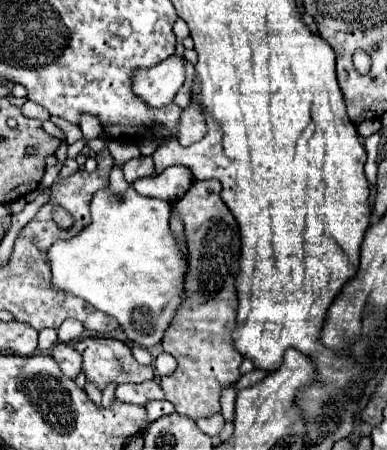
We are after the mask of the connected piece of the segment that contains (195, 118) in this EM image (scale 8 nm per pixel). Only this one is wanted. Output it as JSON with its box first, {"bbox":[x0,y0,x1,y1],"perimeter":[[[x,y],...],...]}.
{"bbox":[178,103,206,147],"perimeter":[[[190,103],[186,109],[182,109],[182,115],[178,119],[178,143],[182,147],[192,145],[194,141],[200,141],[204,133],[206,133],[204,115],[200,113],[198,105]]]}

